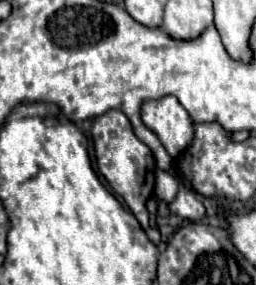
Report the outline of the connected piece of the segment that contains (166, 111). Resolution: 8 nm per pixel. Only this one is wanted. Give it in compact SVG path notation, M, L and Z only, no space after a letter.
M174 96L142 102L140 114L142 122L160 138L172 158L192 142L192 120Z

